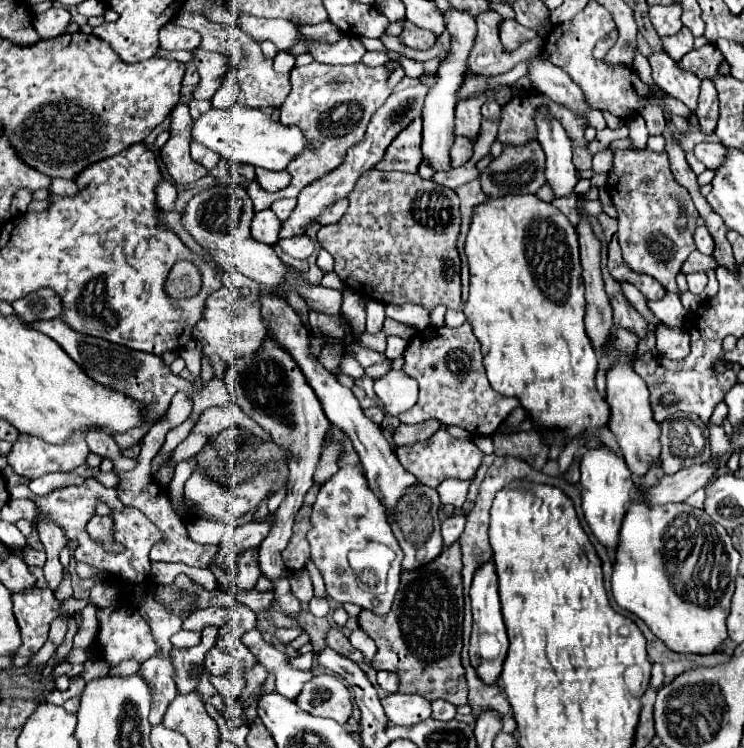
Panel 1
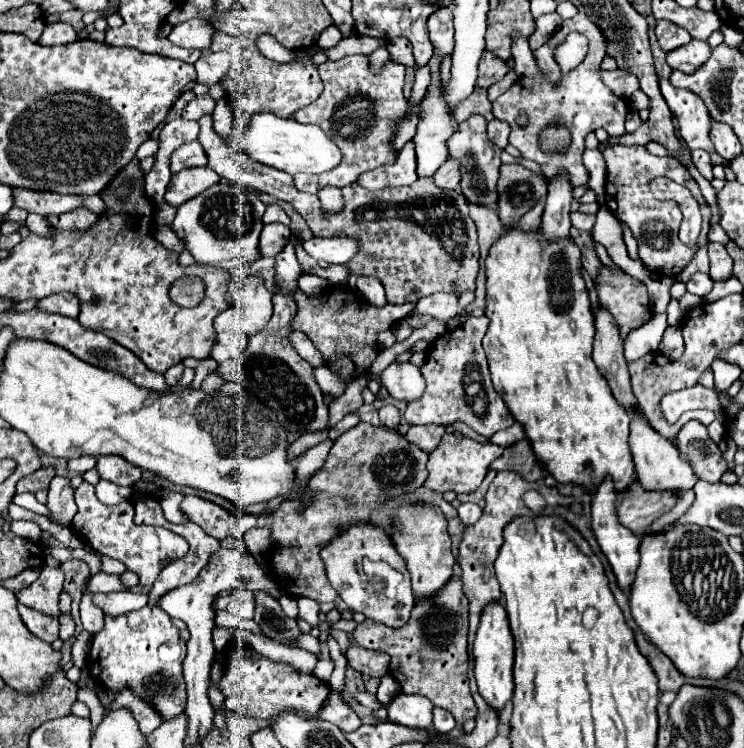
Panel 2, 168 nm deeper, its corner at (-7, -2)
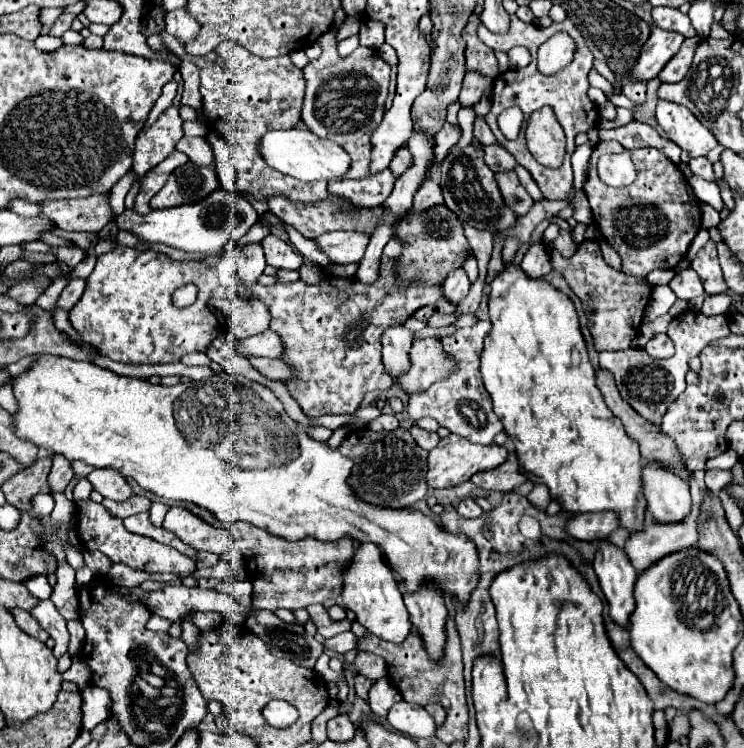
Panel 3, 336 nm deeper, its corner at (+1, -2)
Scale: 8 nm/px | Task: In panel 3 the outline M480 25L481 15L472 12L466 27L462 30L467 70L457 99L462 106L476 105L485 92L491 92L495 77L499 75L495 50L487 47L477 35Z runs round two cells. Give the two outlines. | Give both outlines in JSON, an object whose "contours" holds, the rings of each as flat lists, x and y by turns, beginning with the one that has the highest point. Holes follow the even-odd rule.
{"contours":[[[472,12,466,27,462,30,462,38,465,40,465,68,467,71,478,71,487,78,495,78,499,75,495,50,480,40,480,36,477,35,480,25,481,15]],[[467,71,457,101,462,106,473,106,485,92,491,92,495,78,487,78,478,71]]]}

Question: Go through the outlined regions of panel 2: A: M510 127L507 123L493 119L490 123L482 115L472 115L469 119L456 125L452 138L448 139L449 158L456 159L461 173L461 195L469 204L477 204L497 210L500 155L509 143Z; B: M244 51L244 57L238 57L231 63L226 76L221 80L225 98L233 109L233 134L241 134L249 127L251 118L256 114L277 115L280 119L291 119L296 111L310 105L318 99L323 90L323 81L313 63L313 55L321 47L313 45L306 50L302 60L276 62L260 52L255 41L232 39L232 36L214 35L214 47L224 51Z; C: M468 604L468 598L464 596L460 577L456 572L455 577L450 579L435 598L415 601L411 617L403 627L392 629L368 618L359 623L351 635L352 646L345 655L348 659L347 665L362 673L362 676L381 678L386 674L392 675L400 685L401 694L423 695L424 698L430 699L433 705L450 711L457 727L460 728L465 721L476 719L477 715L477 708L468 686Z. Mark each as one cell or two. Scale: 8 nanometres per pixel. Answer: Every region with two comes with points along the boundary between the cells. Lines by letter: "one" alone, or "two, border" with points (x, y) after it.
A: two, border (487, 123), (486, 135), (502, 150)
B: one
C: two, border (353, 643), (357, 643), (365, 648), (383, 651), (389, 659), (389, 673)

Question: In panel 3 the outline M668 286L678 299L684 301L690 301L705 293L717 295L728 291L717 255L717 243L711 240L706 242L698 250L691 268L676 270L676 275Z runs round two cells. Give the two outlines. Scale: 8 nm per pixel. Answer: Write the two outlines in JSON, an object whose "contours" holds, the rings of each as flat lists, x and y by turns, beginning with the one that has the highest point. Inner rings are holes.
{"contours":[[[711,240,706,242,693,259,691,269,699,275,706,294,717,295,728,291,717,255,717,243]],[[691,268,676,270,676,275,670,280,668,286,678,299,684,301,690,301,690,299,705,294,699,275]]]}

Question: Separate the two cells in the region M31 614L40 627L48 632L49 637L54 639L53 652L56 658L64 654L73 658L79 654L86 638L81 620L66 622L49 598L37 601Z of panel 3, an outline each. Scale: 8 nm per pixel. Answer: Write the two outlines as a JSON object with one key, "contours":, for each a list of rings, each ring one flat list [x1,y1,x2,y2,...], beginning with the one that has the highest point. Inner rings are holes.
{"contours":[[[51,599,37,601,37,605,31,609,31,614,40,627,48,632,49,637,54,639,54,656,60,658,61,655,67,654,69,646,67,622,58,613]],[[81,620,68,621,67,629,69,632,69,646,67,649,67,655,70,658,73,658,79,654,81,647,85,643,86,630,84,630]]]}

